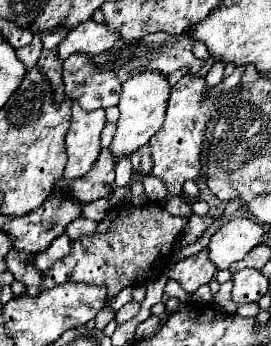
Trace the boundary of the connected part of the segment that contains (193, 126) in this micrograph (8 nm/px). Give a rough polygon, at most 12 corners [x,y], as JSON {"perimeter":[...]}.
{"perimeter":[[184,76],[150,138],[152,176],[178,194],[200,176],[200,144],[220,100]]}

